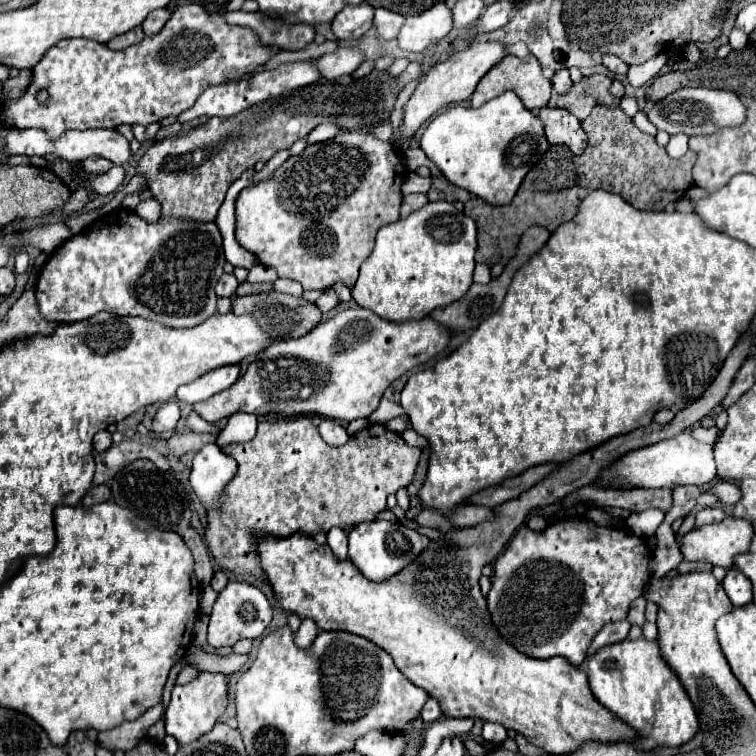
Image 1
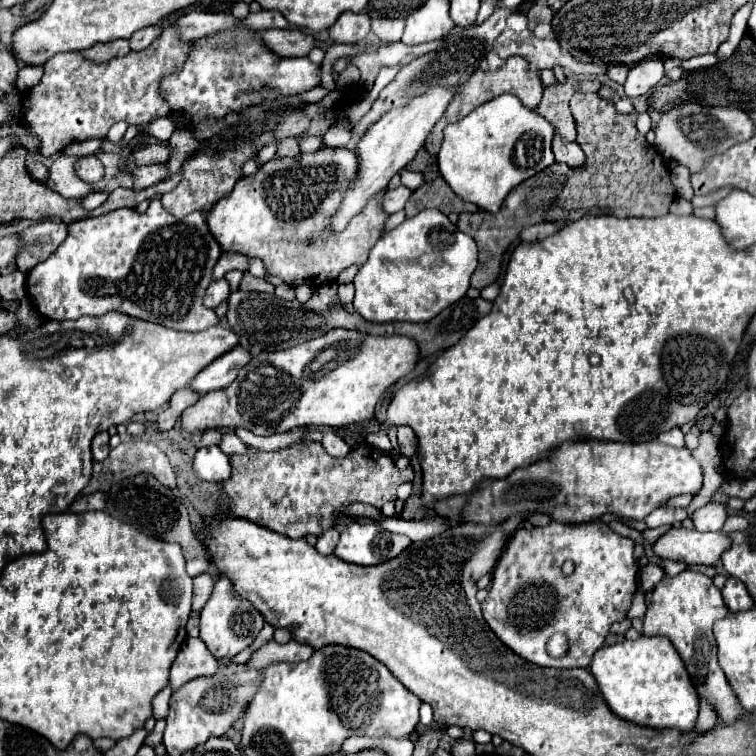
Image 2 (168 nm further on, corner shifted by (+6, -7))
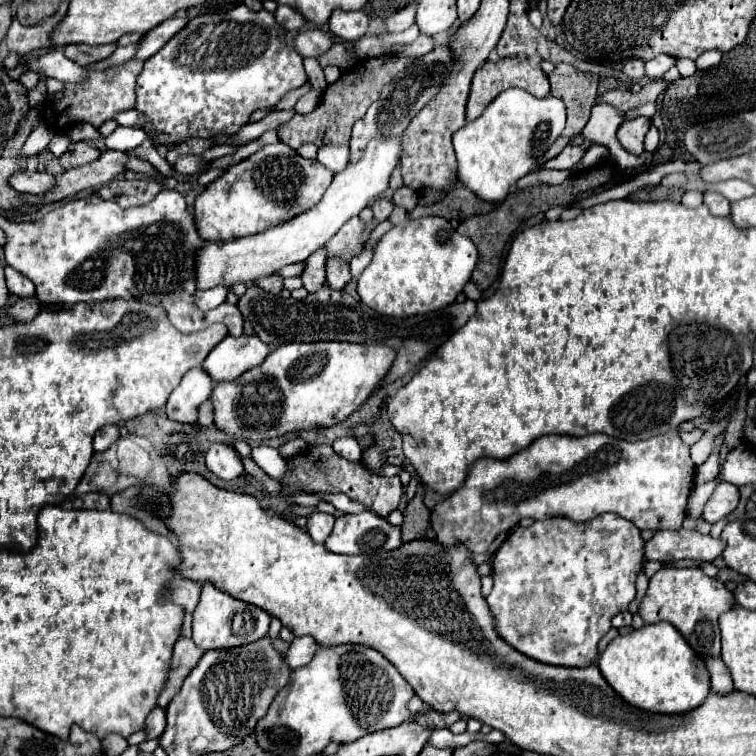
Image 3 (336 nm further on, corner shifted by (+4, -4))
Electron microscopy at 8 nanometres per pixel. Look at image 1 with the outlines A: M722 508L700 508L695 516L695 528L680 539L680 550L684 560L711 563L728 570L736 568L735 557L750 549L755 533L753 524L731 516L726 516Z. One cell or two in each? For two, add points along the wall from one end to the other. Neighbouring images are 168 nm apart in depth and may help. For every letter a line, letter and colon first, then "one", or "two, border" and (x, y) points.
A: two, border (726, 516), (719, 522), (702, 524), (695, 528)

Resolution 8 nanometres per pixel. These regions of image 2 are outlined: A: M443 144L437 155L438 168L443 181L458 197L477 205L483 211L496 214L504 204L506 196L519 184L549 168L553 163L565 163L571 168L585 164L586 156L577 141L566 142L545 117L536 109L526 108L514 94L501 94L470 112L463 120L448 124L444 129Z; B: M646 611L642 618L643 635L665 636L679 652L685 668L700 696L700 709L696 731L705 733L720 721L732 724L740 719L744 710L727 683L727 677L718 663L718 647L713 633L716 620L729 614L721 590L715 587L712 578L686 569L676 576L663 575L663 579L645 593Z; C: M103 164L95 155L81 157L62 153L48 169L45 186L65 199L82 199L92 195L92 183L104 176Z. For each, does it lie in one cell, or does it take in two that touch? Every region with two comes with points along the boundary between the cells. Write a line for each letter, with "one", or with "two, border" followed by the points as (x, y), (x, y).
A: two, border (556, 133), (551, 142), (551, 151), (555, 162)
B: two, border (700, 699), (704, 698), (713, 707), (717, 713), (718, 720)
C: two, border (79, 158), (75, 163), (75, 173), (91, 183)

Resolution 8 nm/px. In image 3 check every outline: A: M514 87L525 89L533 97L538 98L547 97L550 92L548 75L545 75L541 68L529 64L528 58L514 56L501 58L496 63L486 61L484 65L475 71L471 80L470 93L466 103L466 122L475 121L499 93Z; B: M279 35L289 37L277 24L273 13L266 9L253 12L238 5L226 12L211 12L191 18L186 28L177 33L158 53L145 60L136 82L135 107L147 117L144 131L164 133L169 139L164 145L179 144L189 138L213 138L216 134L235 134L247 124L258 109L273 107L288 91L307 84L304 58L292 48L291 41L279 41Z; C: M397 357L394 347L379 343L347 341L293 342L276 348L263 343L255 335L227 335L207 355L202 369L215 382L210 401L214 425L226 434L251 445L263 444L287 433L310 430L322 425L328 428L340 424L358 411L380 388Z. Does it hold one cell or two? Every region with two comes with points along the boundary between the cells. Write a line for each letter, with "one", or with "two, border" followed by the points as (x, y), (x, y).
A: one
B: one
C: two, border (273, 349), (259, 364), (245, 370), (233, 379), (217, 381), (215, 383)

